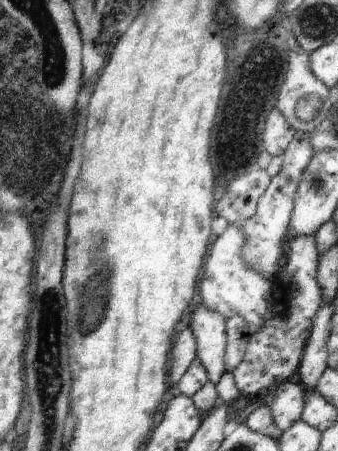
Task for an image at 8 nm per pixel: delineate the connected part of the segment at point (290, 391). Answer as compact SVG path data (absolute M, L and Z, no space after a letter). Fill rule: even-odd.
M291 381L281 382L263 394L269 401L269 410L275 424L286 431L292 424L302 419L305 404L305 388Z

